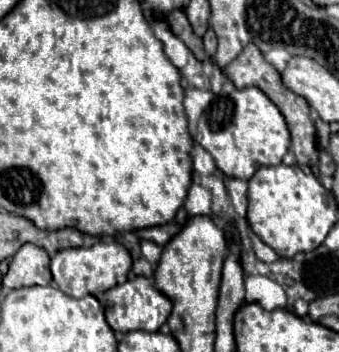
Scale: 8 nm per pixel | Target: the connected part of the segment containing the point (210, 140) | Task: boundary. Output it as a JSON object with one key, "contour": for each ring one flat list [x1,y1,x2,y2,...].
{"contour":[[257,87,235,89,231,95,219,95,203,111,197,121,197,139,205,151,209,151,217,167,227,177,251,179,259,167,279,165,289,151,289,129,281,111,273,101]]}

